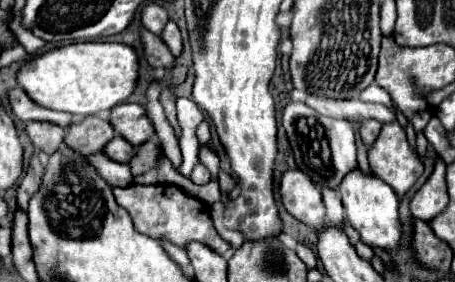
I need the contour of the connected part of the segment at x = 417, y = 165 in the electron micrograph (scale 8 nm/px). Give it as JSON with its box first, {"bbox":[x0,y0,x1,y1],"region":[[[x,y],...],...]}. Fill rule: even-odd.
{"bbox":[369,123,423,197],"region":[[[399,123],[383,125],[377,141],[369,149],[369,165],[375,177],[393,187],[403,197],[423,173],[423,163],[409,147]]]}

